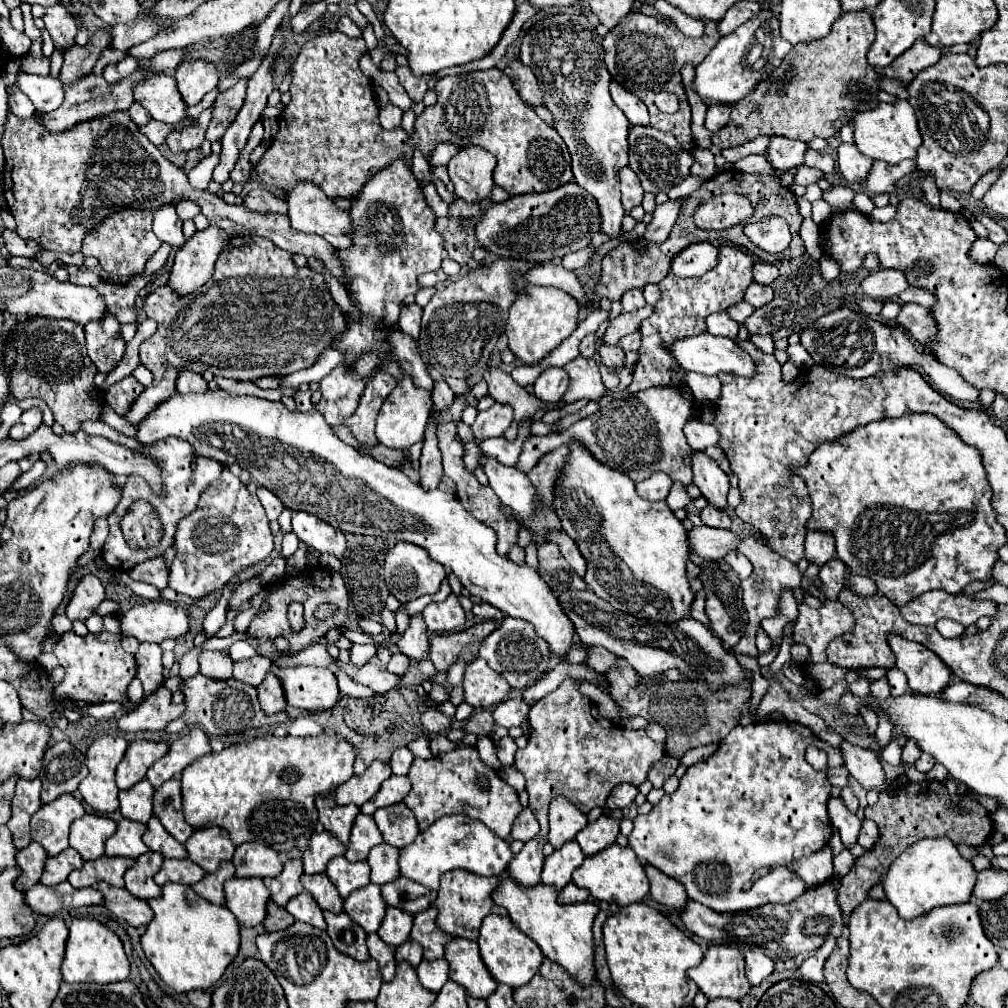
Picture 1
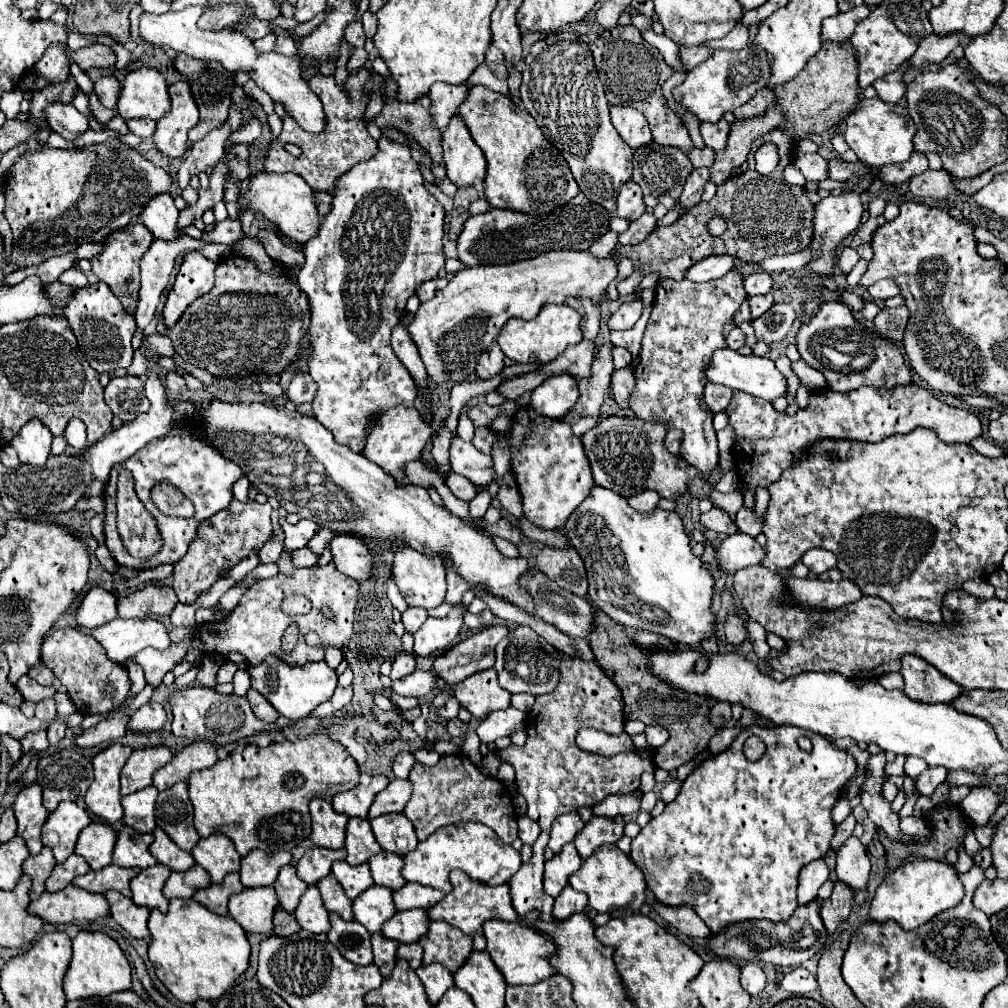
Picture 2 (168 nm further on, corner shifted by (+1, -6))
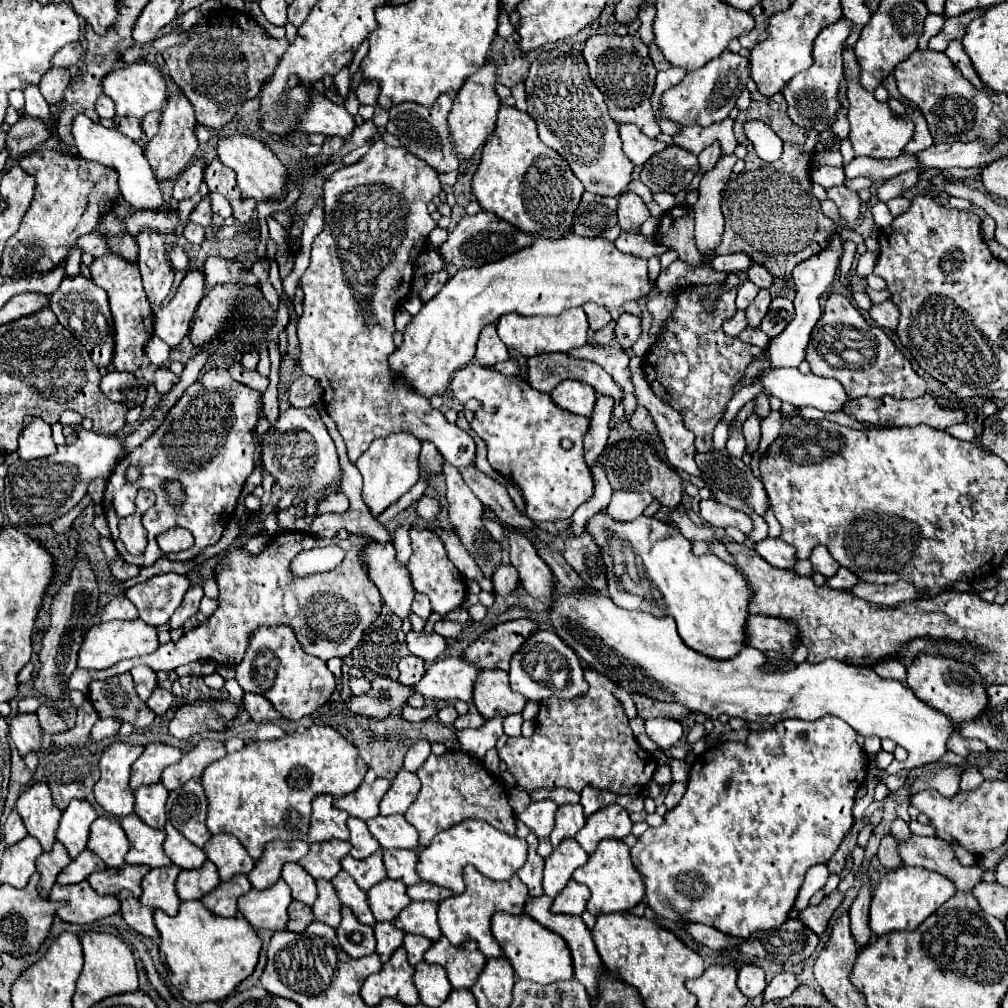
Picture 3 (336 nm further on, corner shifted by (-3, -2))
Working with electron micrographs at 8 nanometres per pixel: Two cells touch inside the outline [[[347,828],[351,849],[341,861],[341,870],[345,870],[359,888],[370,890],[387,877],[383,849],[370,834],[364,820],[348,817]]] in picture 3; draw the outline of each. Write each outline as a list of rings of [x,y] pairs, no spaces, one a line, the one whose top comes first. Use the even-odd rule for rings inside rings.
[[[356,817],[347,818],[347,828],[349,831],[349,844],[351,845],[349,856],[363,859],[374,854],[380,847],[368,830],[364,820]]]
[[[378,848],[374,854],[363,859],[346,855],[341,861],[341,870],[345,870],[357,882],[359,888],[370,890],[387,877],[383,849]]]

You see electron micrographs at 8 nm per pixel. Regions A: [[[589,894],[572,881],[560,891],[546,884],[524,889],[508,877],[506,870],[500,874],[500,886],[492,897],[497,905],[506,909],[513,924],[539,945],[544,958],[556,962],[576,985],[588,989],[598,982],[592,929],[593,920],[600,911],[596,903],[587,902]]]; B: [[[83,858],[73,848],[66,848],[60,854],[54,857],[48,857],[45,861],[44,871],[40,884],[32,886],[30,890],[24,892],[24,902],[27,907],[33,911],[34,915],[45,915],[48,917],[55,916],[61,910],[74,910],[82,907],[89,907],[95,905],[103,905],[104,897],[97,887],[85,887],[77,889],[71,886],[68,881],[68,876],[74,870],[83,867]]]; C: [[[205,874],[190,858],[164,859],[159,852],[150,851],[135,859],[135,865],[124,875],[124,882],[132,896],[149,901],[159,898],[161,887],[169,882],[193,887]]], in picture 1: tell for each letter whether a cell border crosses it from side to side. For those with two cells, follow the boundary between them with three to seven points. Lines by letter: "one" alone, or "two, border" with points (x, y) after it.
A: two, border (558, 891), (555, 898), (561, 904), (586, 901)
B: two, border (67, 881), (63, 880), (54, 885), (40, 883)
C: two, border (164, 859), (158, 872), (153, 877), (160, 887)

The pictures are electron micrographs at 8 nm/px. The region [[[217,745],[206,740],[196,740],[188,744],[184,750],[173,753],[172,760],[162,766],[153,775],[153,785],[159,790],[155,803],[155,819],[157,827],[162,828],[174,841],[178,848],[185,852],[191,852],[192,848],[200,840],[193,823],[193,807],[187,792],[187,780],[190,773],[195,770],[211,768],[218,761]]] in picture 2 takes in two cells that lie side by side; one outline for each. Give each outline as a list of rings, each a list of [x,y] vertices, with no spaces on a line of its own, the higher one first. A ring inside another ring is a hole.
[[[206,740],[192,741],[178,754],[173,753],[172,760],[155,772],[154,787],[164,791],[178,782],[187,782],[190,773],[195,770],[211,768],[219,759],[216,748],[217,745]]]
[[[178,782],[159,791],[155,803],[157,827],[162,828],[178,848],[191,852],[200,840],[193,823],[193,807],[187,792],[187,782]]]

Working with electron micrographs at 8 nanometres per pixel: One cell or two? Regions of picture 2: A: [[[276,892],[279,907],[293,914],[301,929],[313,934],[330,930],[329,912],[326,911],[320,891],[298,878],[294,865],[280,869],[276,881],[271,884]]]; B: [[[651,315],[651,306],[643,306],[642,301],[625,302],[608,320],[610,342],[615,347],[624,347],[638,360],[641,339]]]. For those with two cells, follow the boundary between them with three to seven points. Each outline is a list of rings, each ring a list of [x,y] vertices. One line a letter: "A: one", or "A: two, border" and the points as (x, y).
A: two, border (308, 884), (304, 893), (299, 898), (293, 913)
B: two, border (643, 306), (640, 317), (631, 327), (624, 330), (610, 329)

